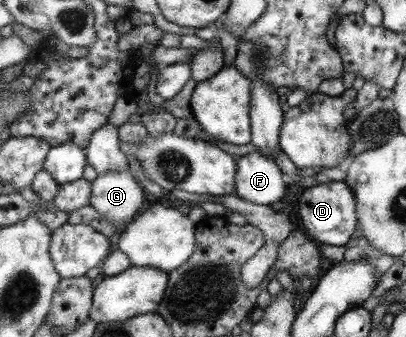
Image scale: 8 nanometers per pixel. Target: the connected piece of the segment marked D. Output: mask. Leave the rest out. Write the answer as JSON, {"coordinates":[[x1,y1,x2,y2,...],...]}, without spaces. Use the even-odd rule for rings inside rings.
{"coordinates":[[345,181,329,182,323,185,304,187,299,198,299,217,305,231,318,243,345,246,359,227,354,190]]}

